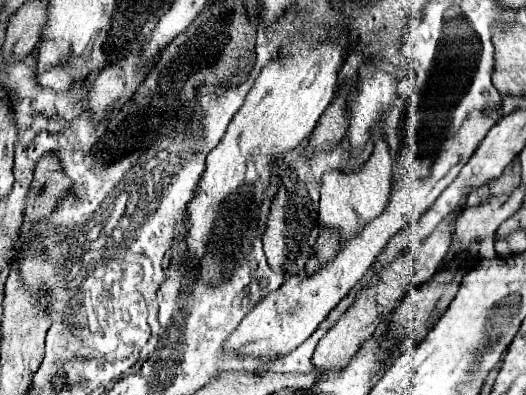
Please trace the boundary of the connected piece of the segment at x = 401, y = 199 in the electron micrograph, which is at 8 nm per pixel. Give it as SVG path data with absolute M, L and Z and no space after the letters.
M504 110L470 112L466 116L466 120L462 122L462 126L458 128L458 132L452 138L444 140L434 164L430 166L428 178L420 178L416 182L414 180L406 182L406 178L402 178L402 180L394 182L392 190L390 190L388 206L384 208L384 212L380 216L370 220L356 236L344 240L338 254L330 262L322 264L316 270L316 274L294 276L294 278L288 276L286 282L278 290L270 292L270 296L266 296L242 320L242 324L228 338L224 348L232 354L256 356L256 358L268 360L272 356L280 356L284 352L294 350L298 344L302 344L306 338L310 338L312 332L318 328L318 324L330 314L330 310L366 276L372 262L386 246L388 238L394 236L396 232L400 232L400 228L404 228L406 224L416 222L424 214L424 210L428 210L432 206L432 202L444 192L444 188L448 188L448 184L452 184L452 180L462 170L462 166L476 152L478 144L484 140L488 130L492 126L496 126L502 116L504 116Z

